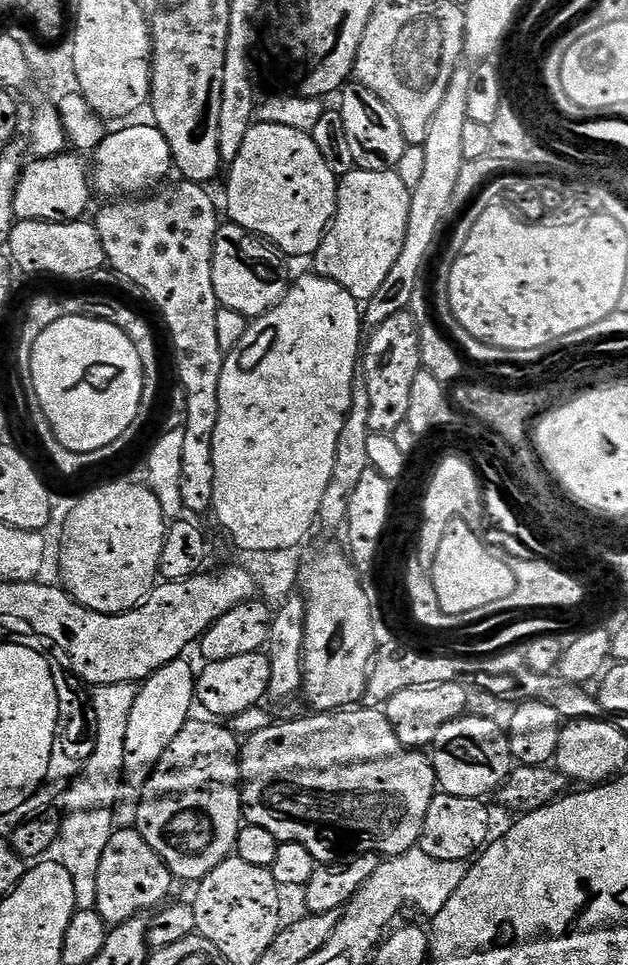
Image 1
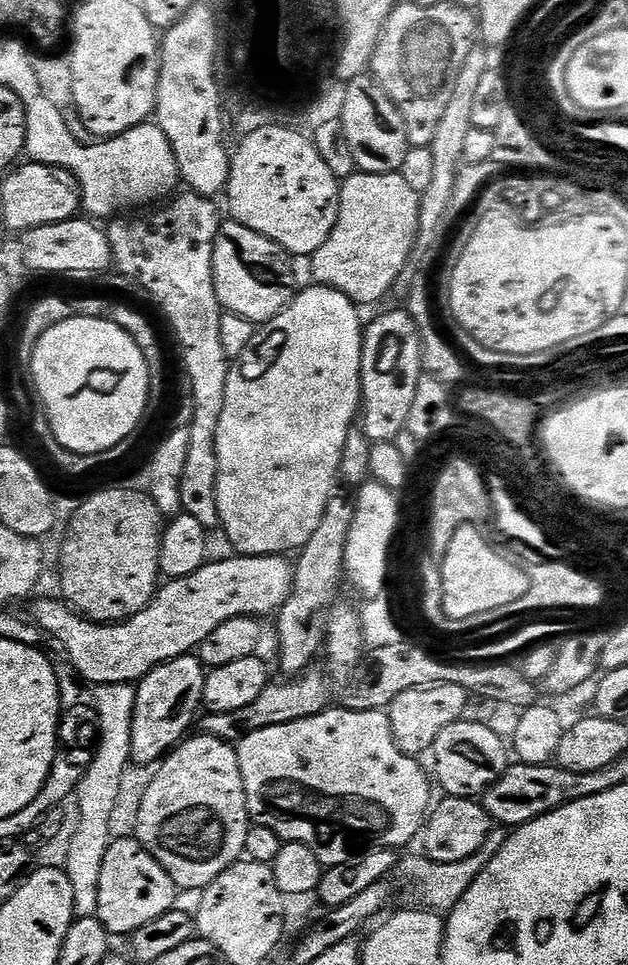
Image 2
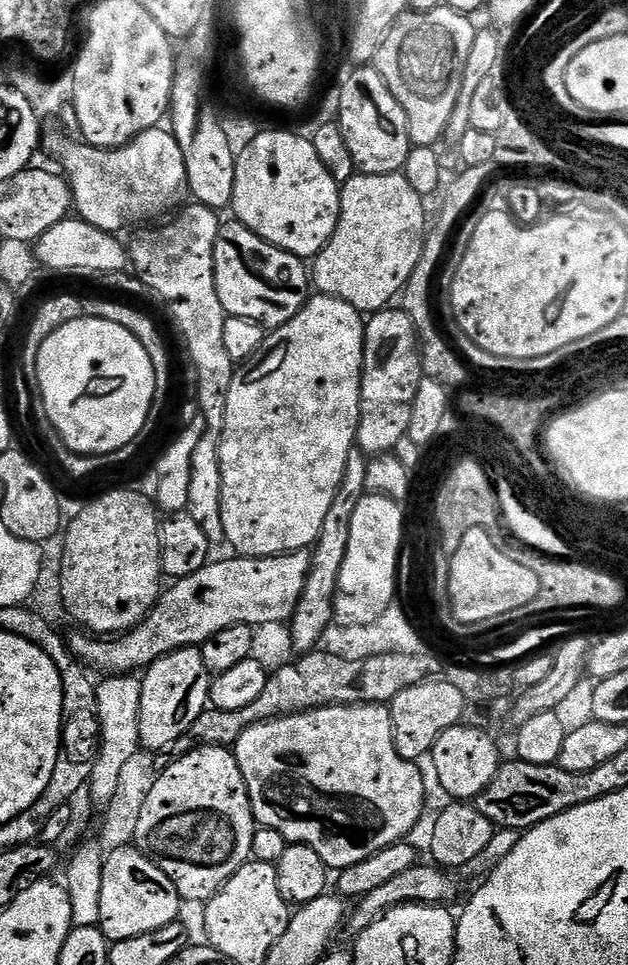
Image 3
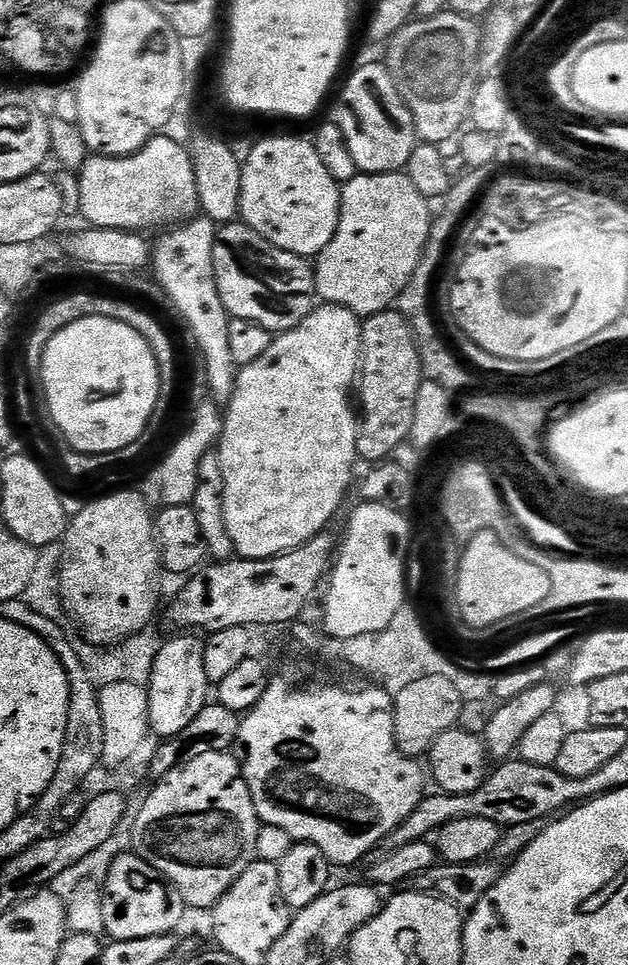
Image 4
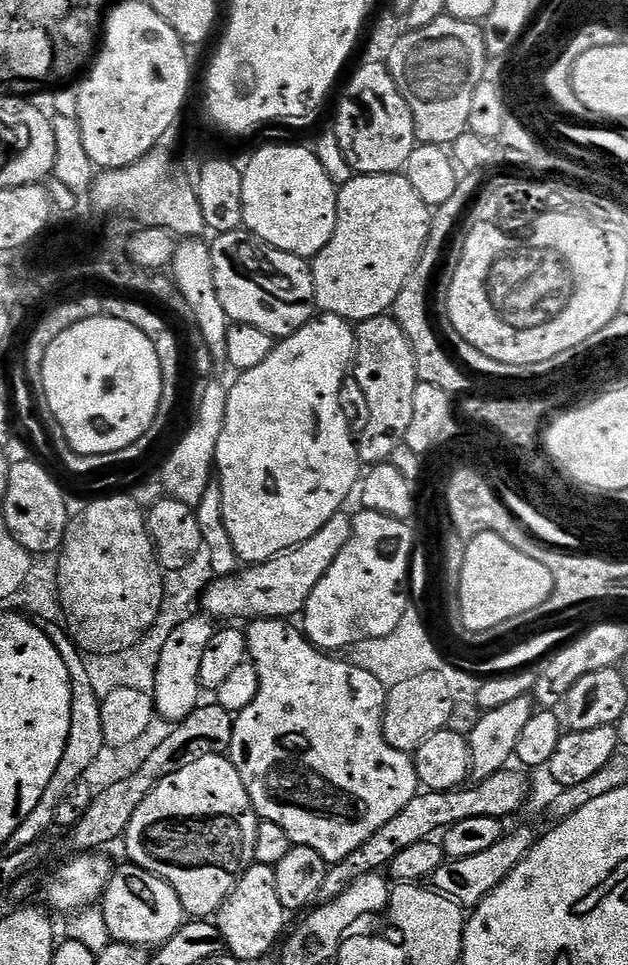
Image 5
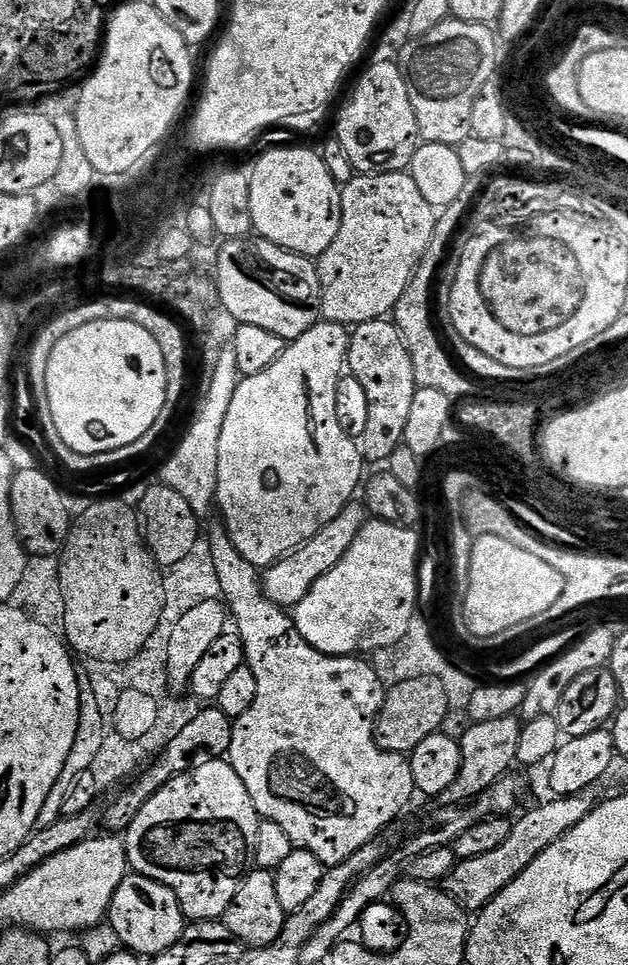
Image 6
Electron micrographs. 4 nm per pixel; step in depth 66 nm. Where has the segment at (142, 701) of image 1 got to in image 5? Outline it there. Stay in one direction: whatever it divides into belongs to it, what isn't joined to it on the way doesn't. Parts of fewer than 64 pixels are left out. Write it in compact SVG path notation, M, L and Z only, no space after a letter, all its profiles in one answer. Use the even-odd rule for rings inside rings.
M193 614L167 639L158 661L157 682L150 693L160 718L171 722L185 720L201 703L198 666L202 666L202 654L206 654L206 646L210 646L210 638L216 630L217 625L207 615Z

